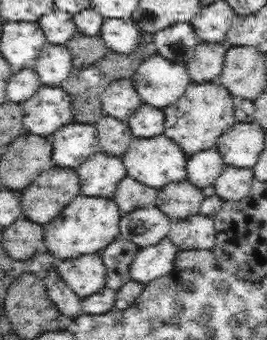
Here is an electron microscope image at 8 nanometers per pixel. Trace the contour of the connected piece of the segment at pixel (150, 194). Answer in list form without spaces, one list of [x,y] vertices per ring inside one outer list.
[[[127,175],[117,188],[113,200],[121,214],[130,213],[137,208],[155,204],[158,190],[149,188]]]

